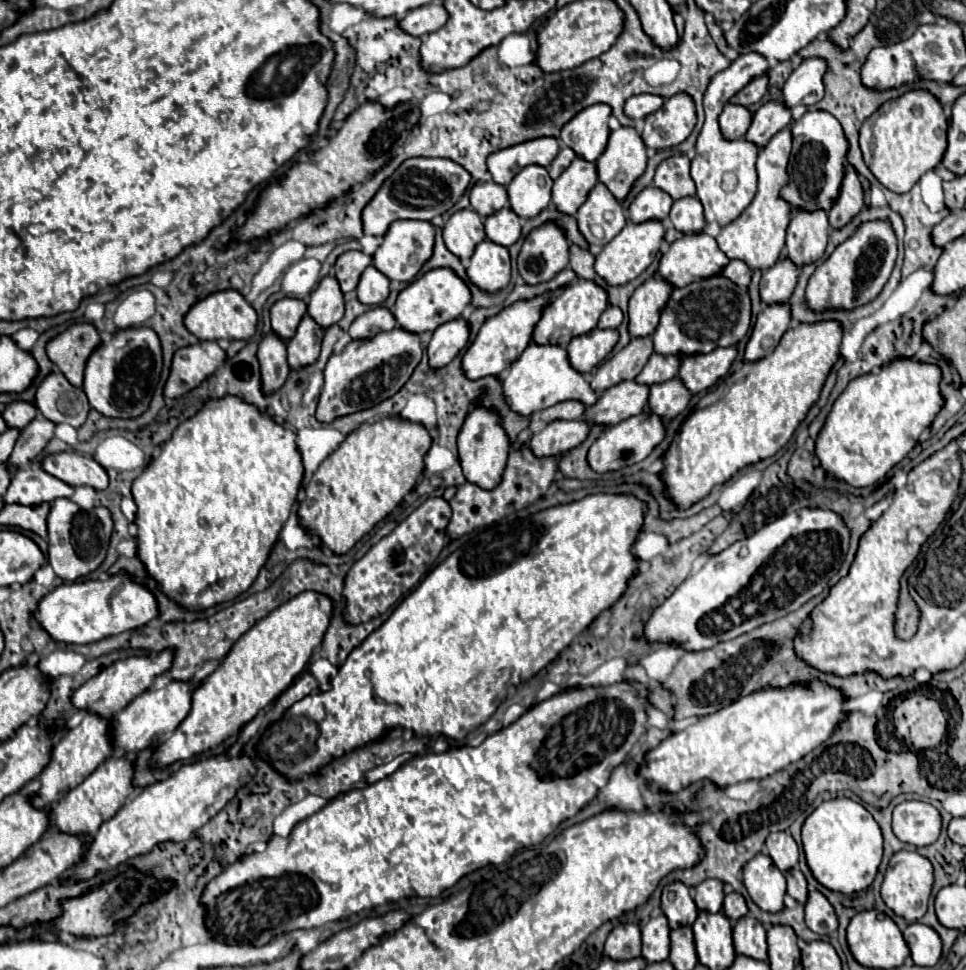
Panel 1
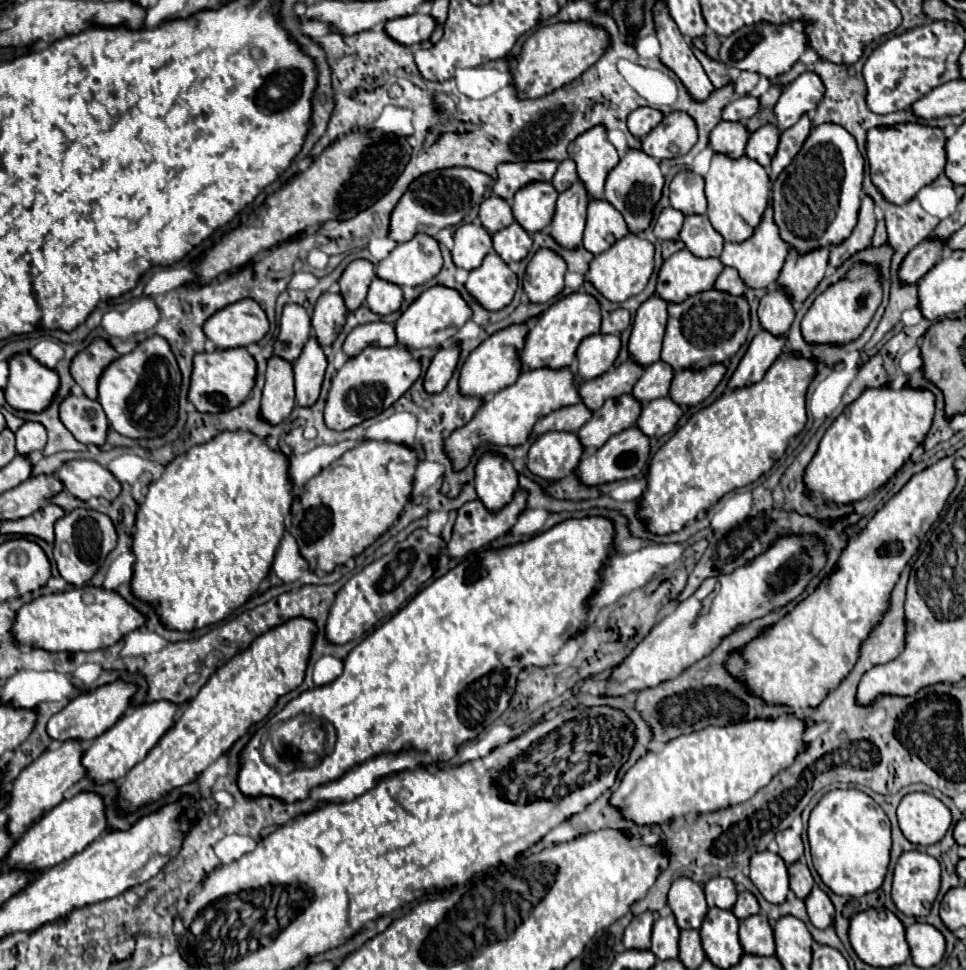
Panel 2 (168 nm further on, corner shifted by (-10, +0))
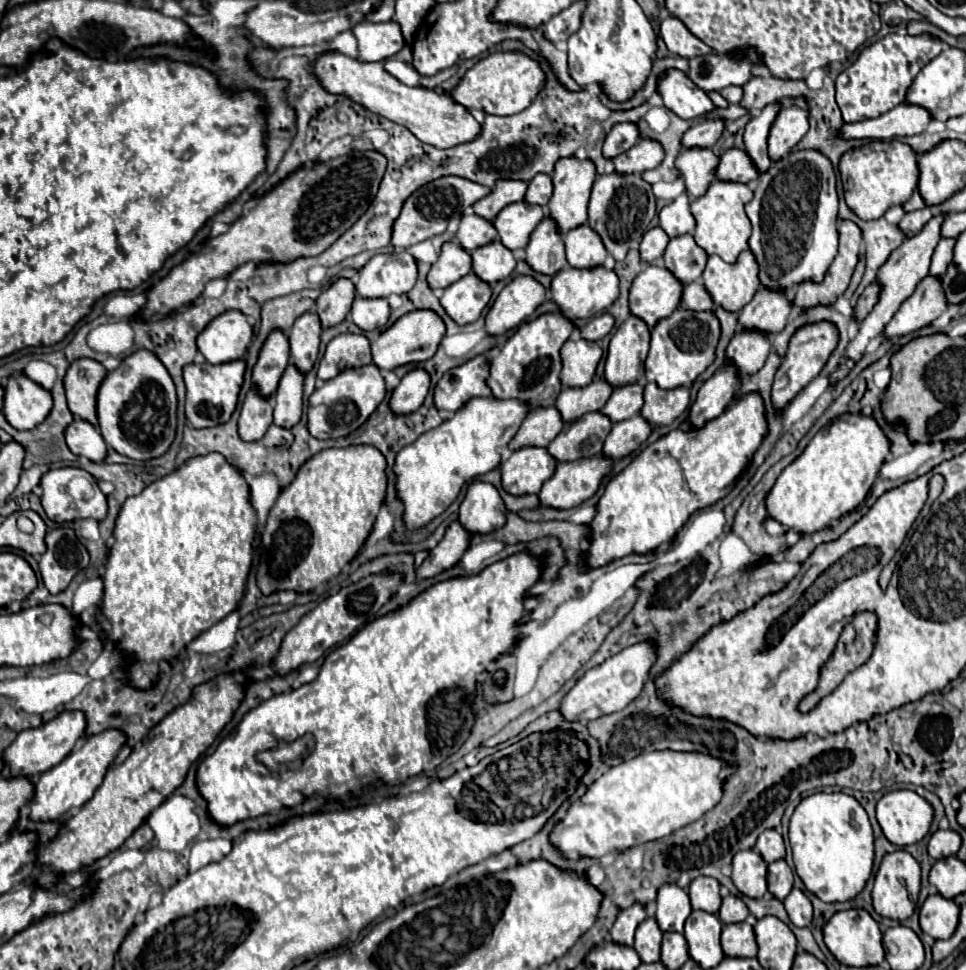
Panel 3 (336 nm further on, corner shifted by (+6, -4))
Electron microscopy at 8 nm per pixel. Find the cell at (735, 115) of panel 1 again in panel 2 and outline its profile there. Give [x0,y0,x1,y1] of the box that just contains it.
[708,122,748,158]

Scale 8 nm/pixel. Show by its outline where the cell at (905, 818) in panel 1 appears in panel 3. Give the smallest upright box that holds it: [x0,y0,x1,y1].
[876,790,932,846]

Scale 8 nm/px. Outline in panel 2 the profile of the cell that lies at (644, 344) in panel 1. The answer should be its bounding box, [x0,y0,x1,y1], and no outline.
[578,360,644,412]

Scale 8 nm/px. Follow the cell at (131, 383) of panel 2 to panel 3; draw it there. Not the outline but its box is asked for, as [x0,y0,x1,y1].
[96,350,176,460]

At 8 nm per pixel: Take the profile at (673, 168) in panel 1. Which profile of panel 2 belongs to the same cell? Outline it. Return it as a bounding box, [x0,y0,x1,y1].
[670,172,706,214]

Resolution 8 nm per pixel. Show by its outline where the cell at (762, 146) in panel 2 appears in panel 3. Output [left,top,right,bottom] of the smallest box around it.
[716,148,758,182]

